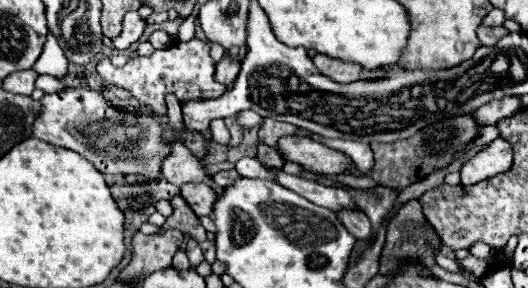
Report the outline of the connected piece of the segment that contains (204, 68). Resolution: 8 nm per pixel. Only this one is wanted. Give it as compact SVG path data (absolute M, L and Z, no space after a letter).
M196 37L188 43L174 43L172 47L154 51L152 57L134 57L124 67L112 65L110 59L102 59L98 63L98 73L104 81L130 91L138 101L144 103L144 109L160 117L166 115L166 103L164 103L166 93L174 93L180 103L186 103L190 99L220 97L226 89L224 85L216 83L214 71L216 65L210 57L210 45Z

